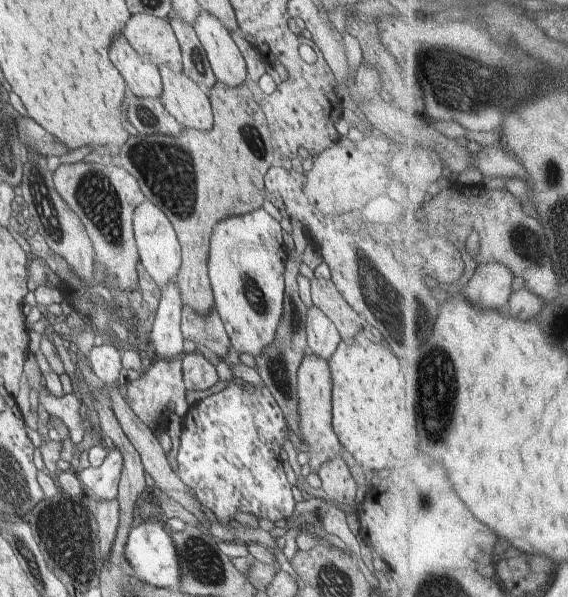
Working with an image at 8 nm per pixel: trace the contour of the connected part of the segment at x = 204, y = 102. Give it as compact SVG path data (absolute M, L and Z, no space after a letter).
M169 66L159 67L163 91L159 97L164 109L183 126L212 129L213 109L209 97L183 71L174 73Z

